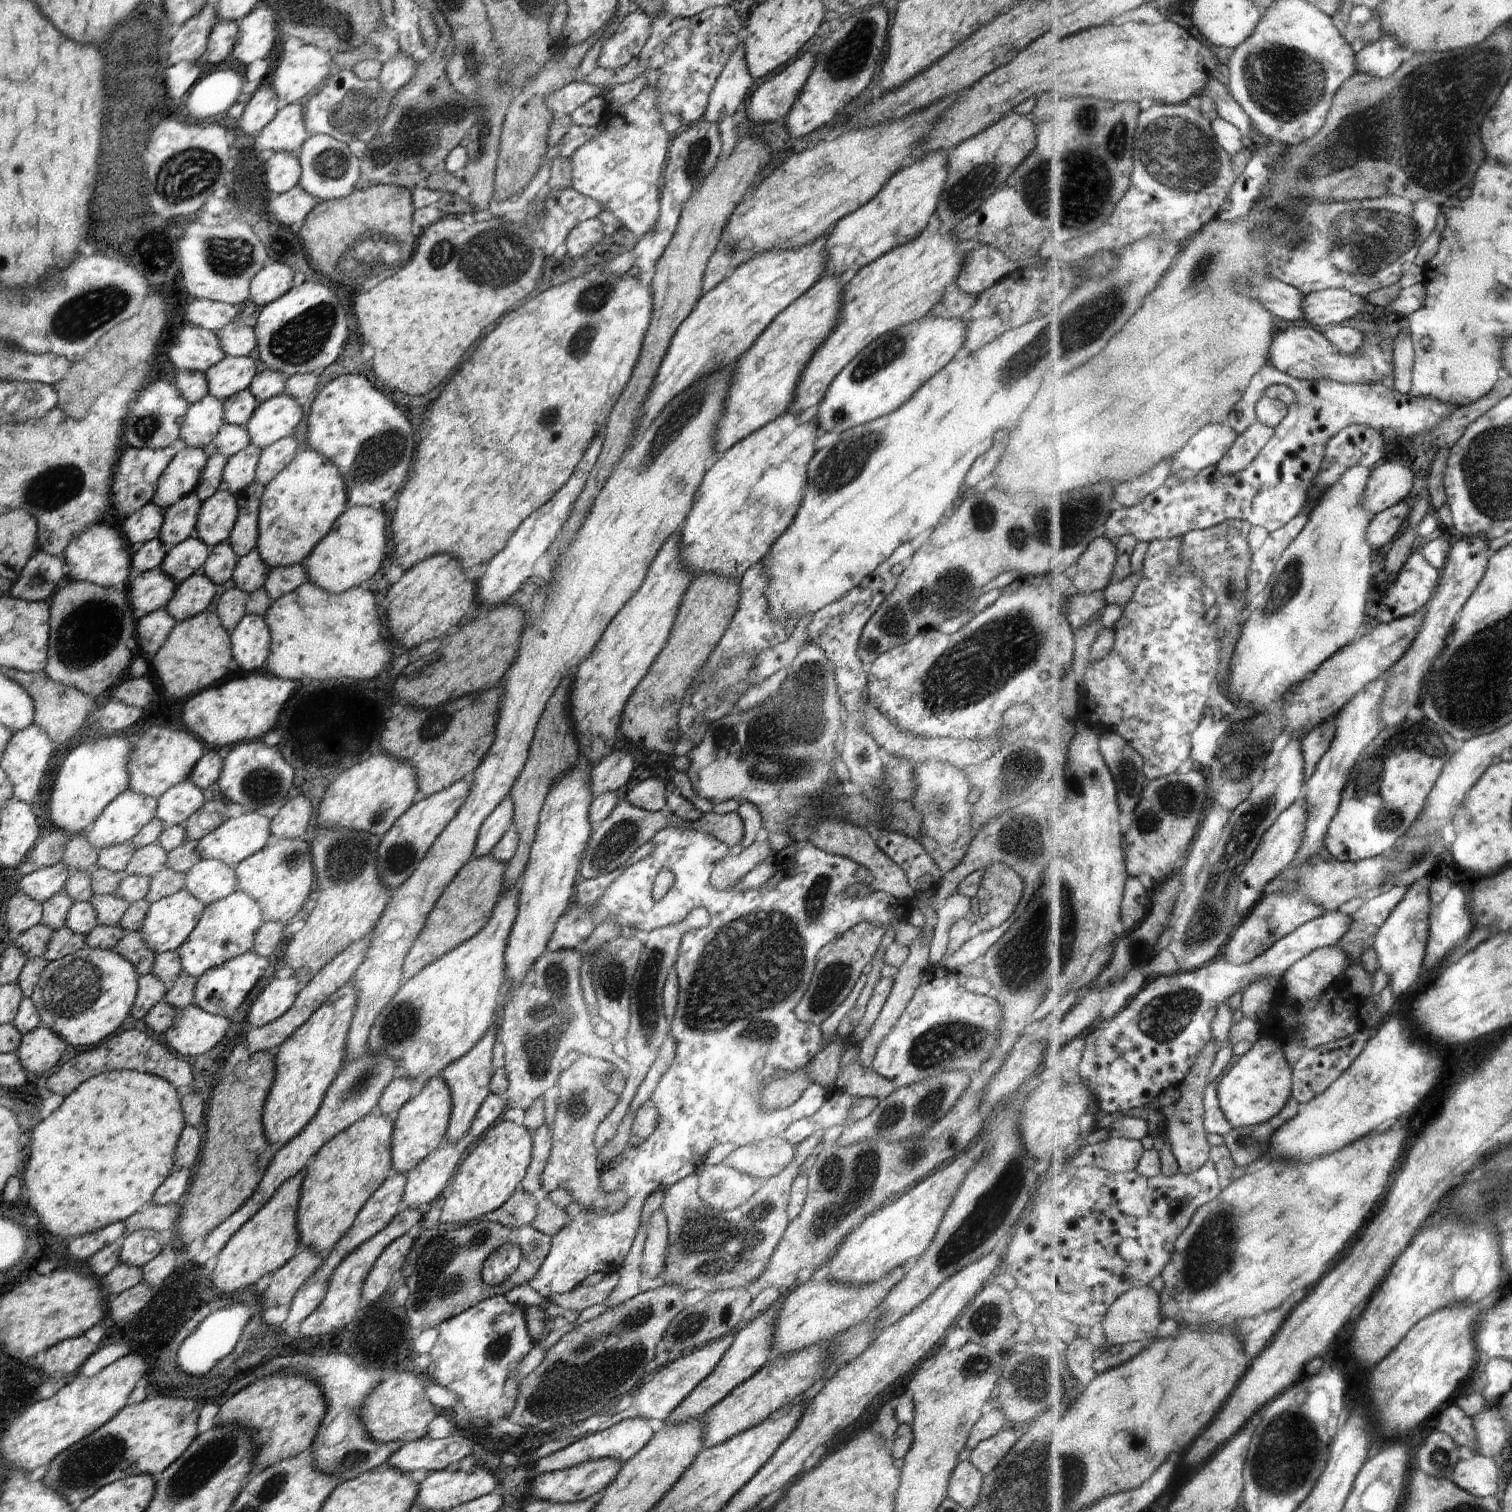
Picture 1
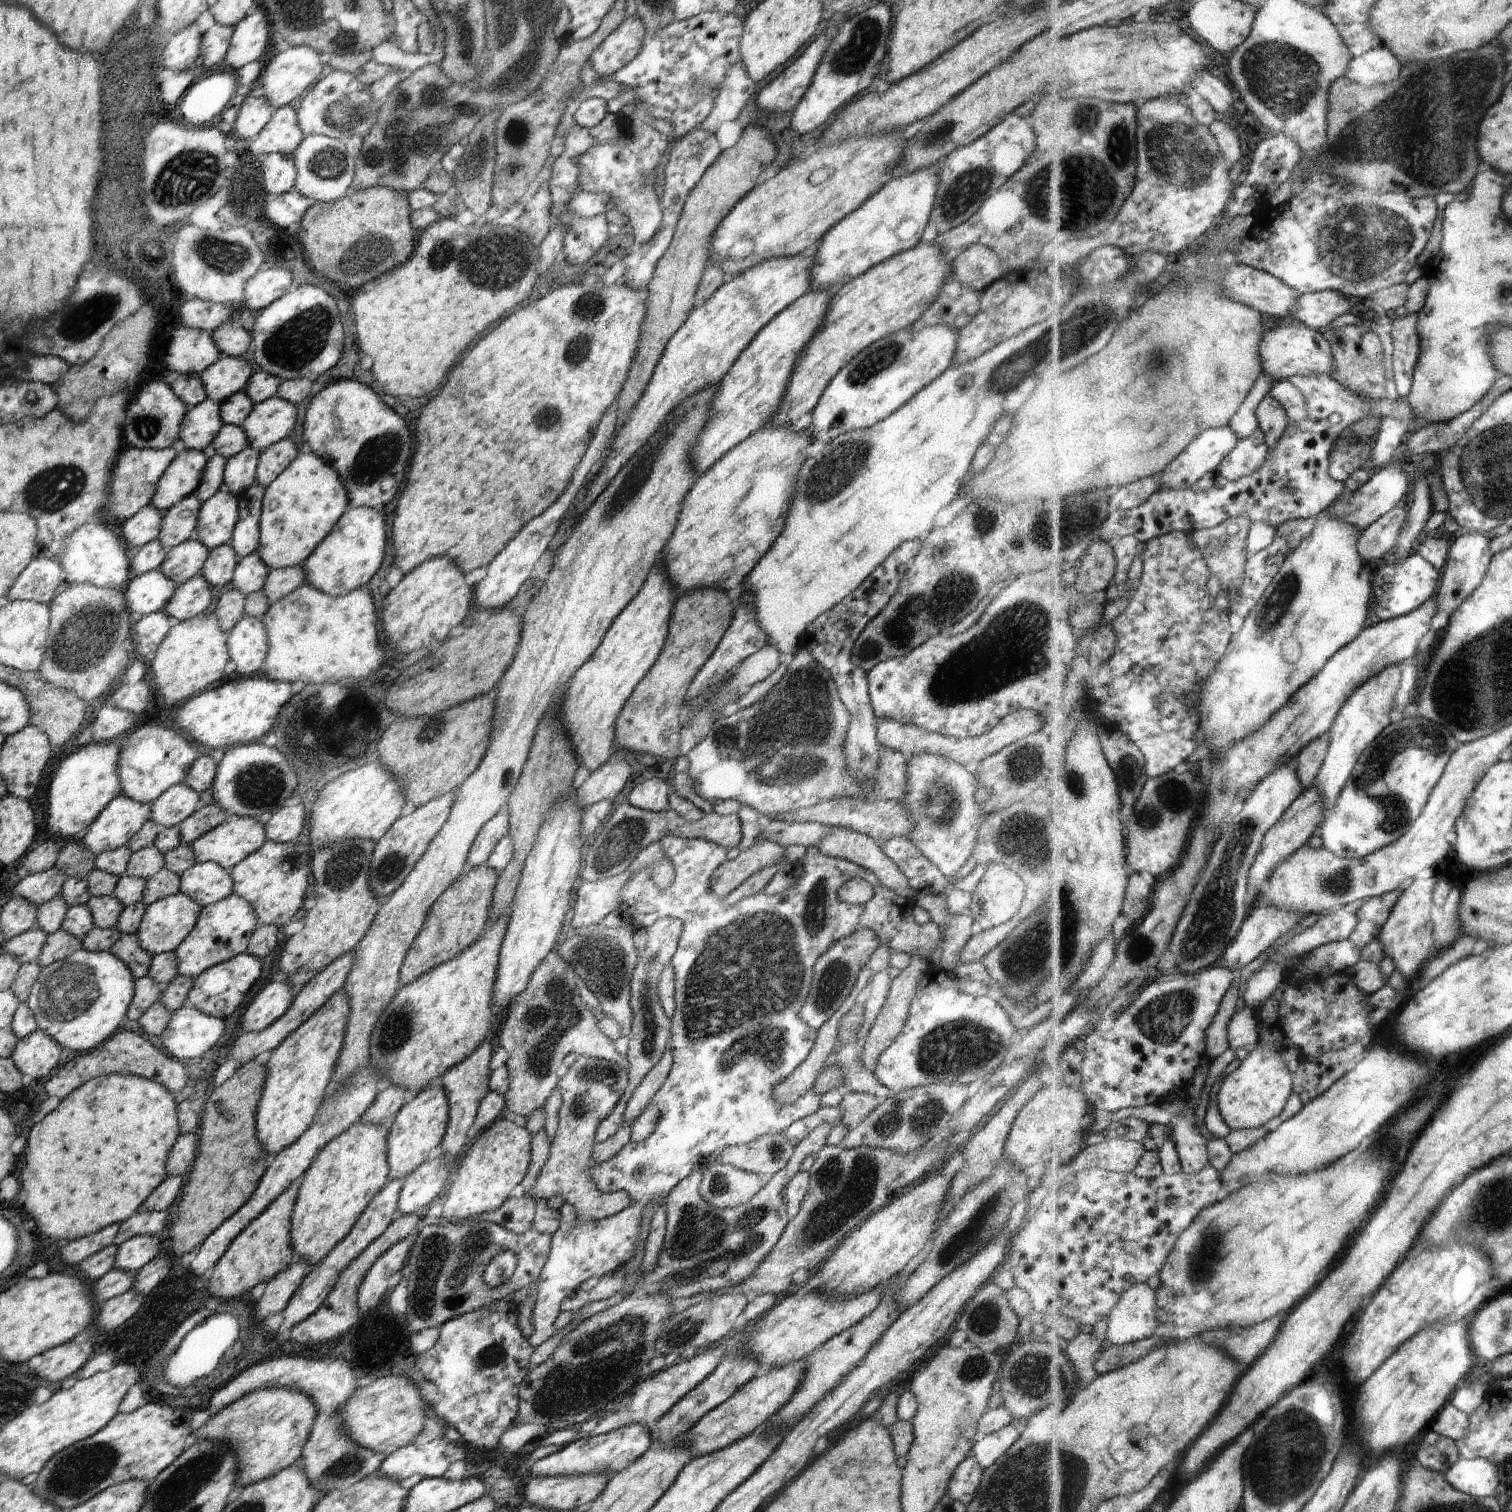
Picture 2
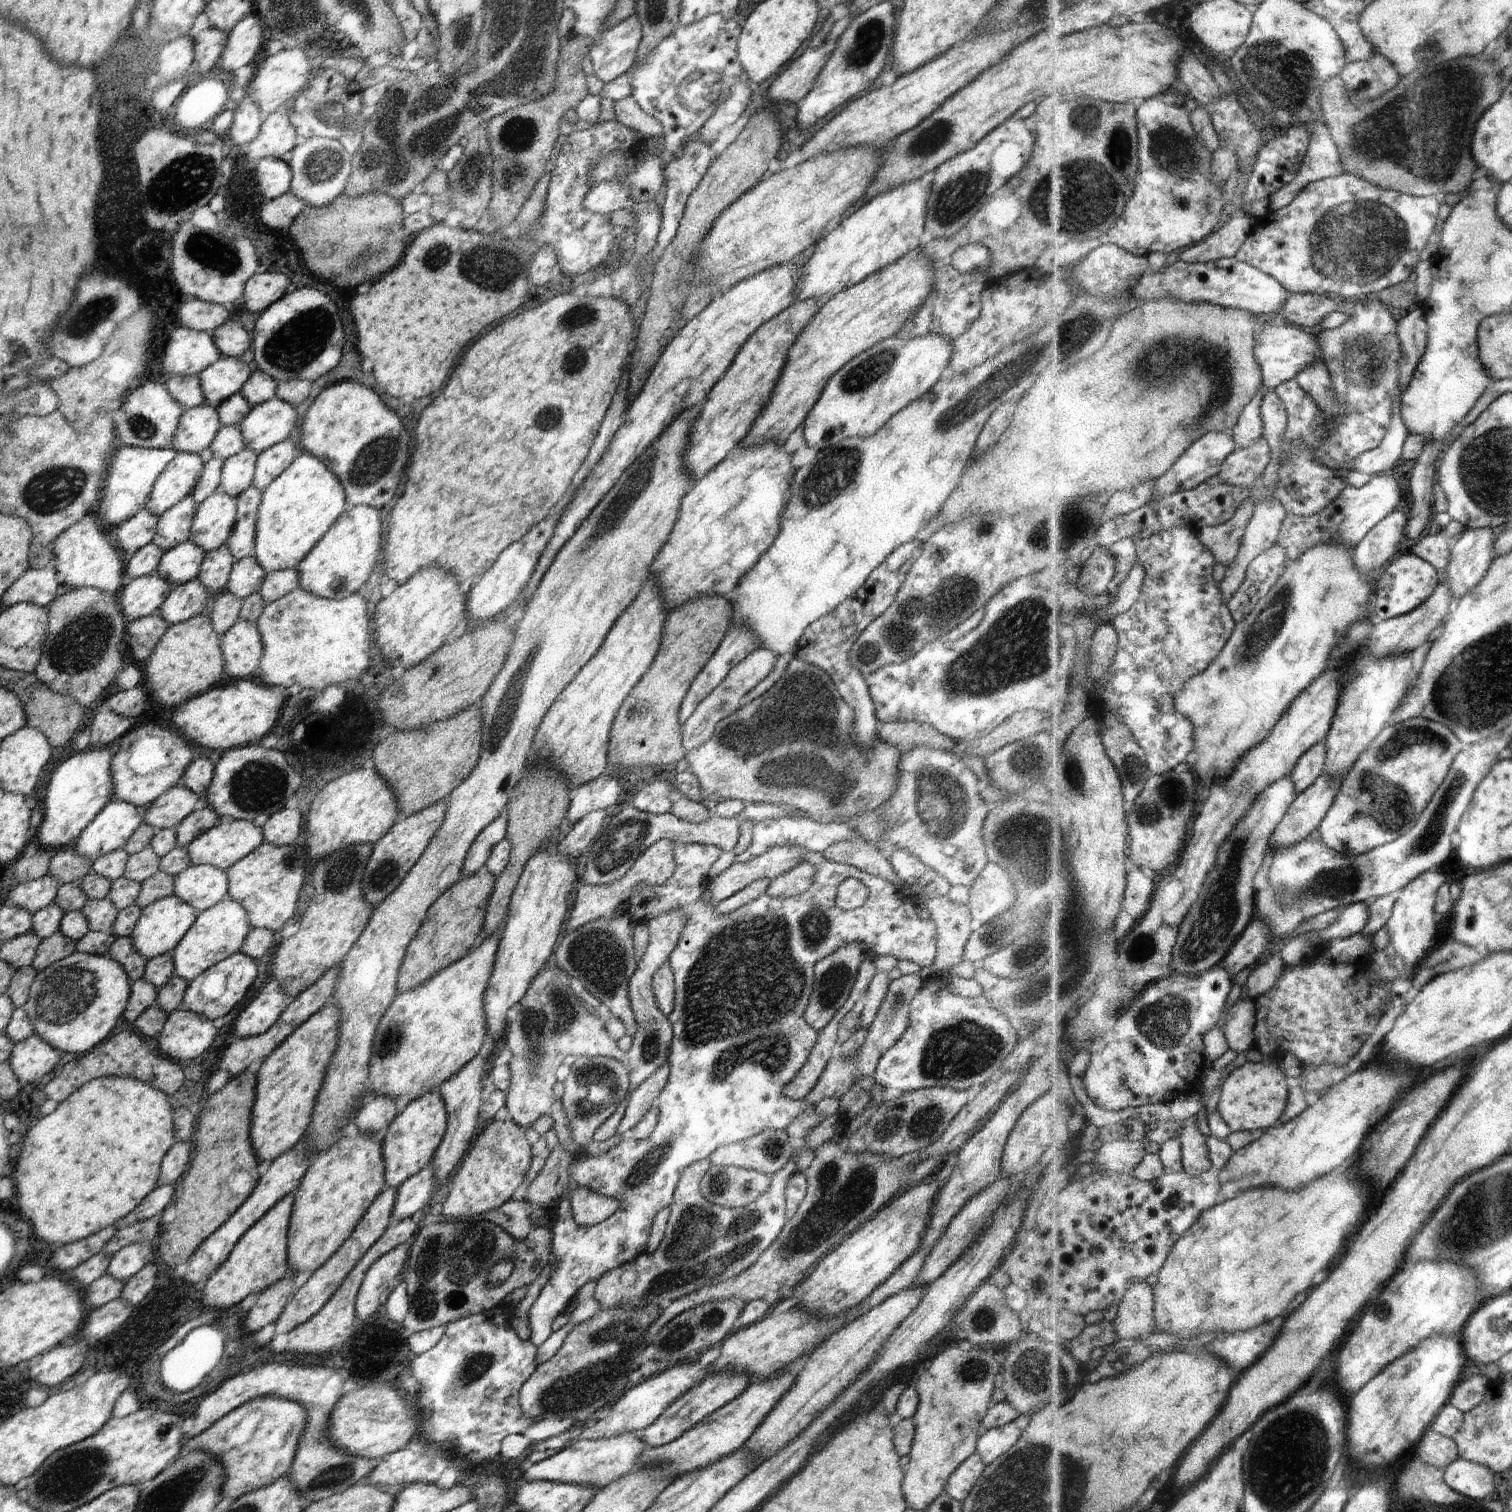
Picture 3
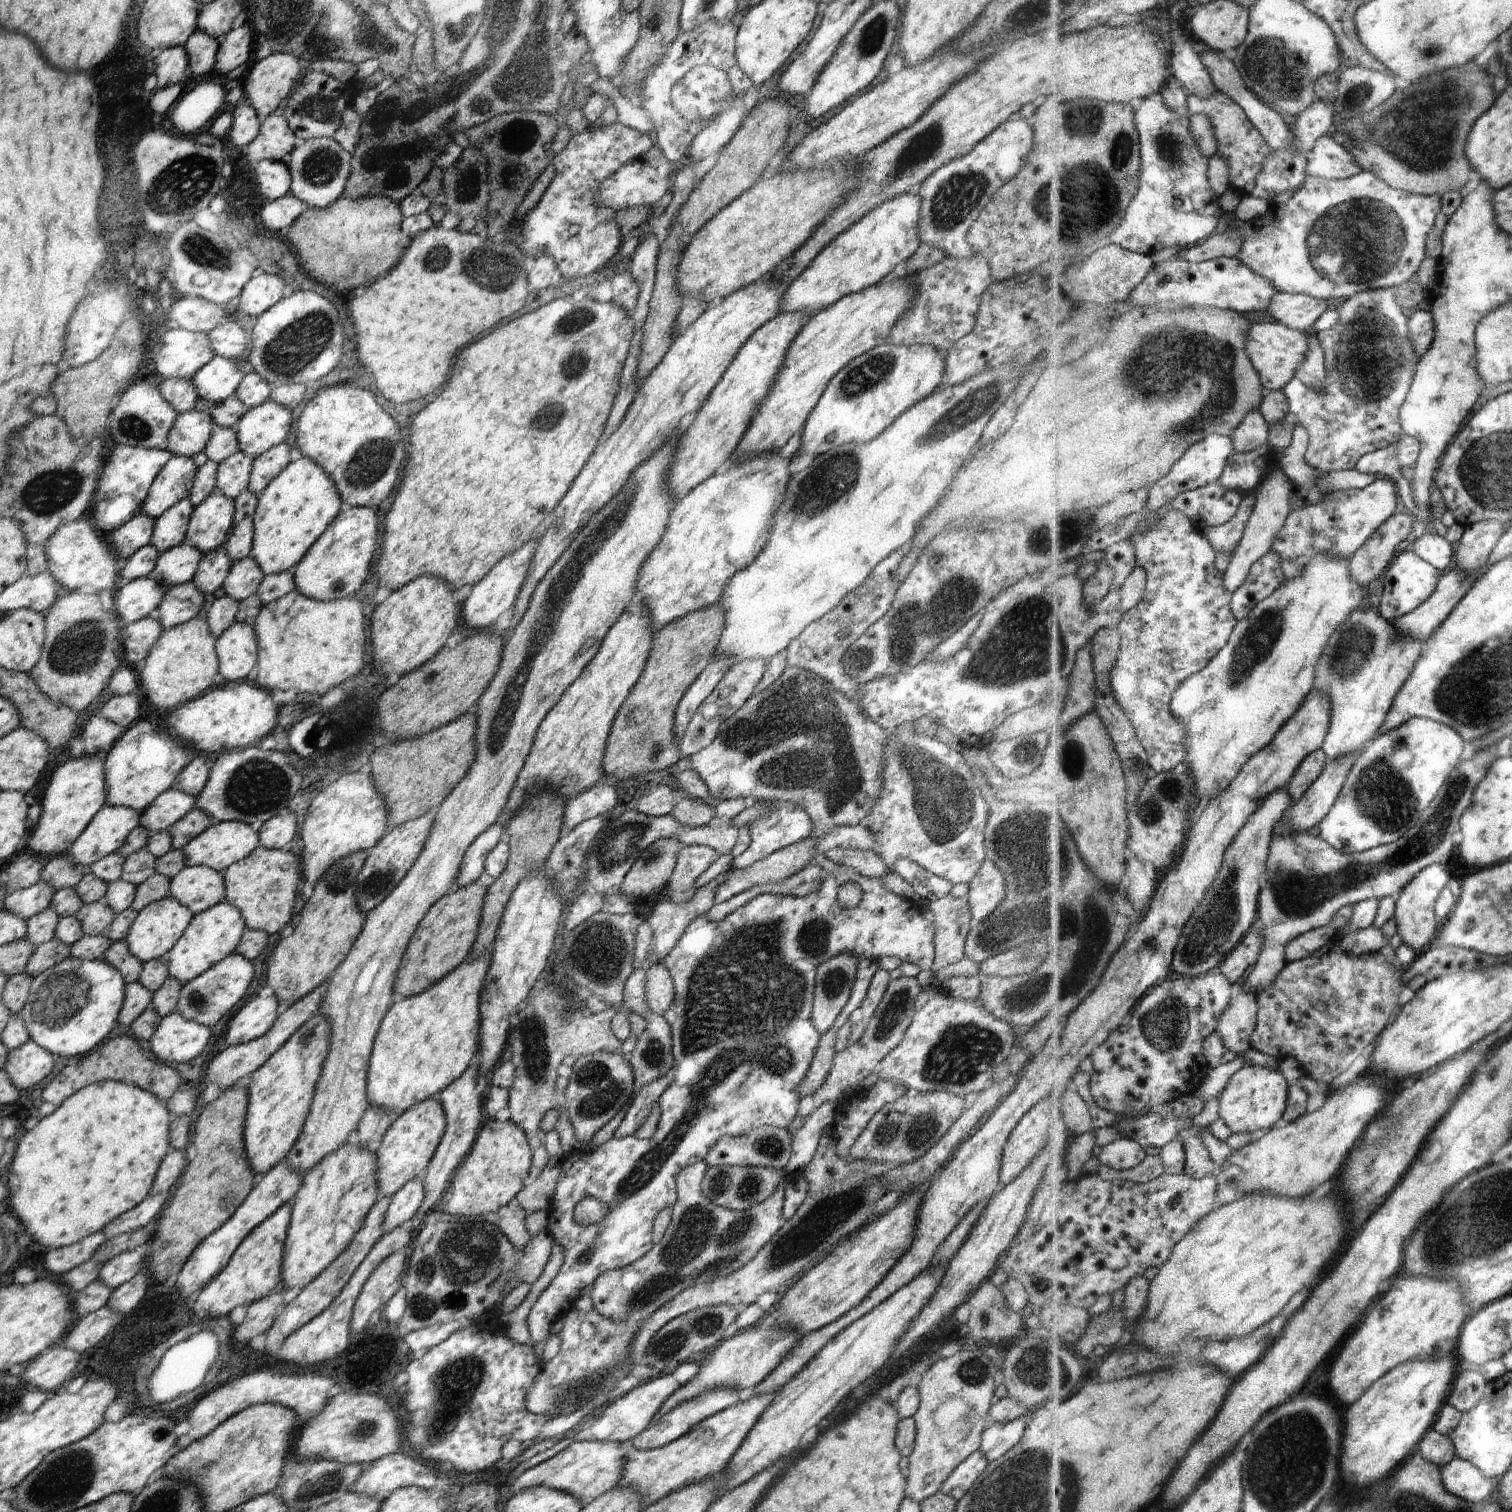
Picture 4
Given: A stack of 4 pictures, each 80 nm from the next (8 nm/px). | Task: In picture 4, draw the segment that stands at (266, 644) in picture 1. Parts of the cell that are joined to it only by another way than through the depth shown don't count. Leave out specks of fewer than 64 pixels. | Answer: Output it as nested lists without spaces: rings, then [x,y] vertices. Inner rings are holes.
[[[236,622],[230,625],[215,642],[219,681],[233,683],[251,679],[257,650],[253,626]]]

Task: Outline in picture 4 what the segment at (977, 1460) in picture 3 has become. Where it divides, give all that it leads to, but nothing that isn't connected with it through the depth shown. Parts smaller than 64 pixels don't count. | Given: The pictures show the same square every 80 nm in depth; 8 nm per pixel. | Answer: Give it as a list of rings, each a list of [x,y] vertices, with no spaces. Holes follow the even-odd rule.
[[[978,1449],[974,1451],[965,1461],[962,1461],[942,1483],[941,1491],[956,1500],[962,1498],[965,1492],[981,1476],[981,1472],[988,1466],[989,1460]]]

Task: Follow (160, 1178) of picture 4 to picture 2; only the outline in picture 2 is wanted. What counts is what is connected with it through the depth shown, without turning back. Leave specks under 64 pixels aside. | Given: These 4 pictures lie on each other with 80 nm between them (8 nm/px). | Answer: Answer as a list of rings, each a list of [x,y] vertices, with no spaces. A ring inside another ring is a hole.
[[[197,1134],[178,1135],[165,1164],[166,1177],[186,1176],[193,1164],[193,1160],[196,1158],[196,1153]]]

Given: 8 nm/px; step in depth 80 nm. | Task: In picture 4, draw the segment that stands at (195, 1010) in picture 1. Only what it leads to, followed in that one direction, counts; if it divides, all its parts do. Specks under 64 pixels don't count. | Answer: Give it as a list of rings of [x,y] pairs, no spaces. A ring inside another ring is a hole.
[[[174,1012],[161,1018],[149,1038],[153,1057],[164,1062],[188,1062],[206,1048],[210,1027],[186,1020]]]

